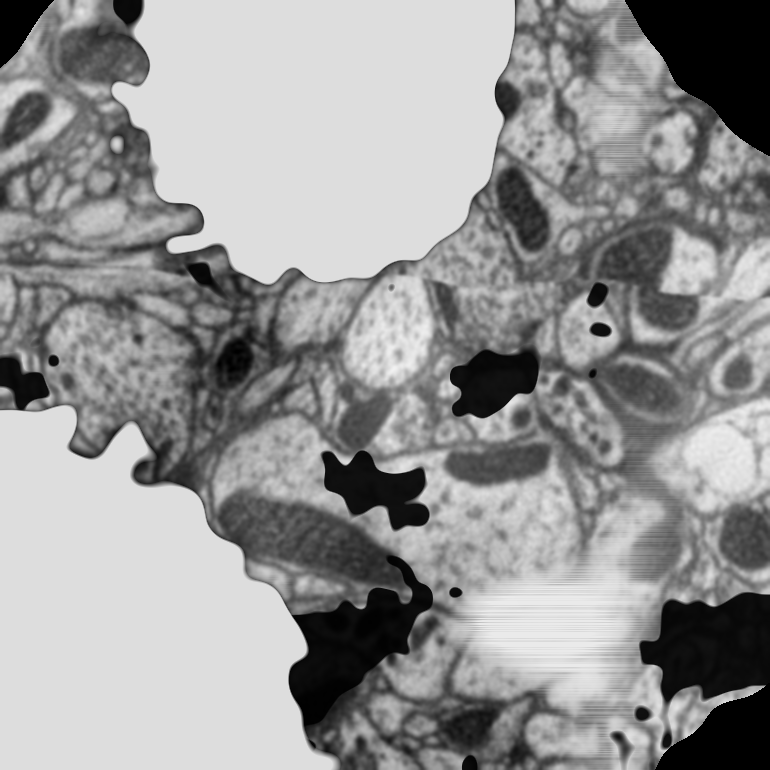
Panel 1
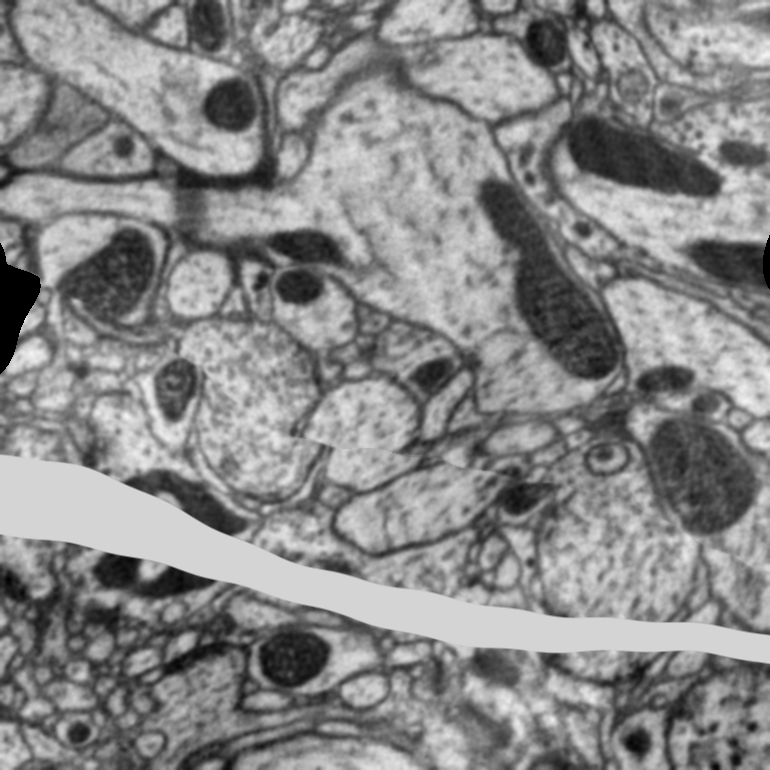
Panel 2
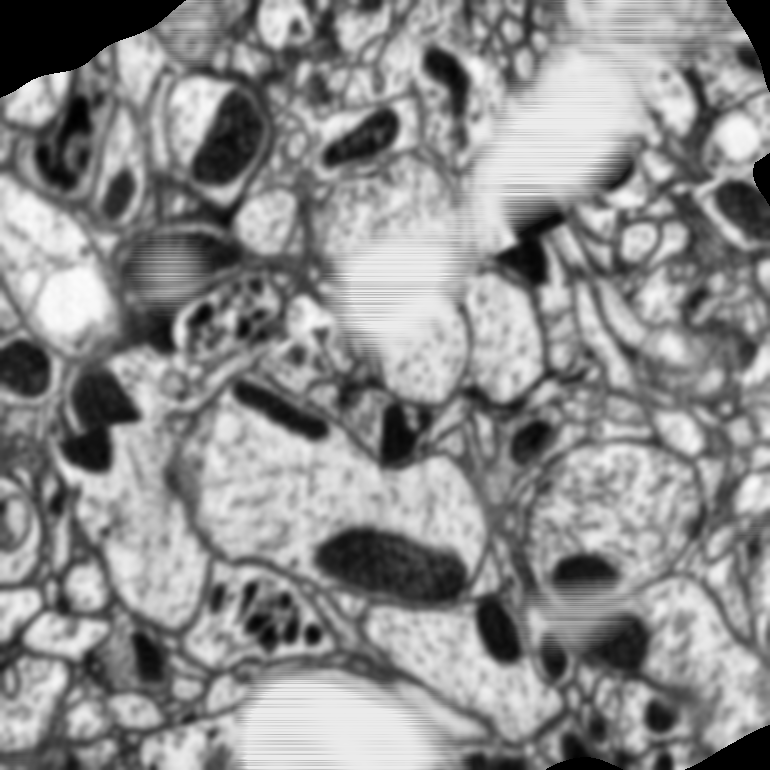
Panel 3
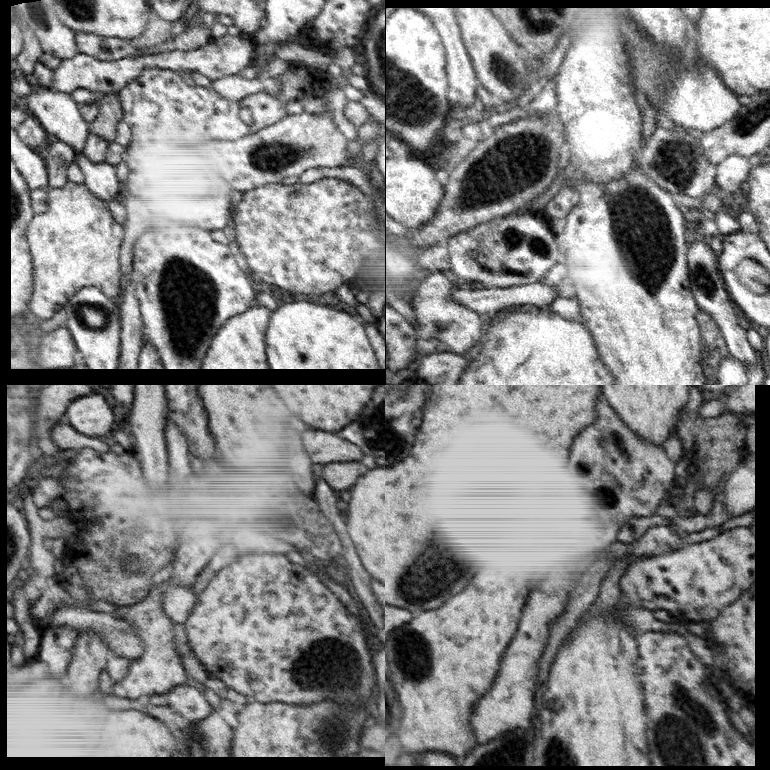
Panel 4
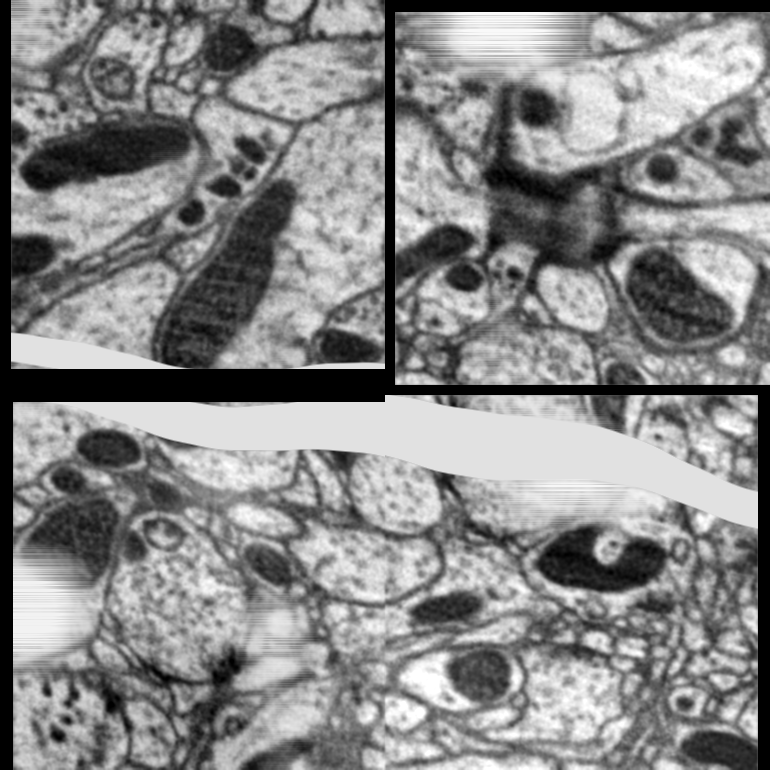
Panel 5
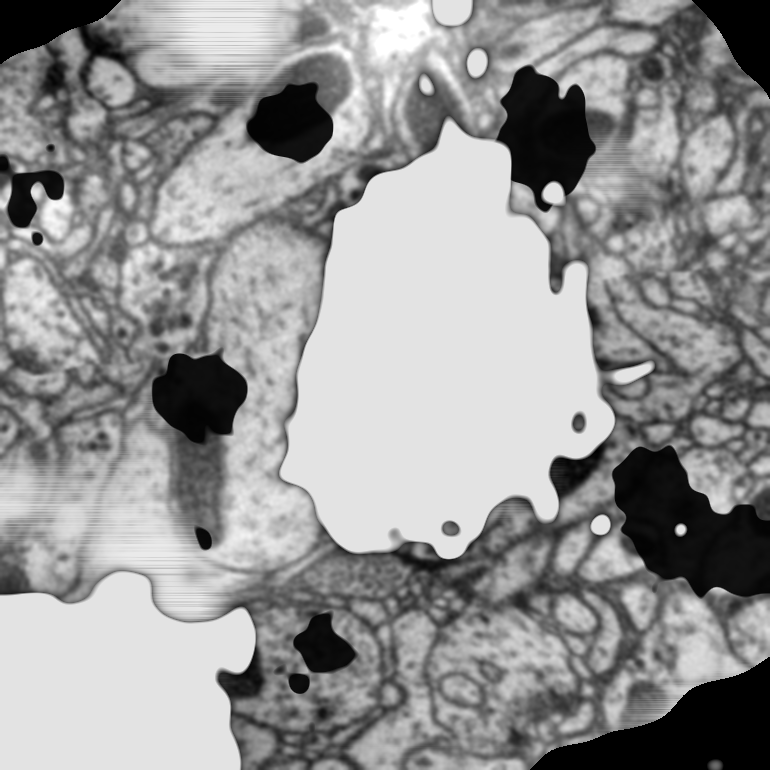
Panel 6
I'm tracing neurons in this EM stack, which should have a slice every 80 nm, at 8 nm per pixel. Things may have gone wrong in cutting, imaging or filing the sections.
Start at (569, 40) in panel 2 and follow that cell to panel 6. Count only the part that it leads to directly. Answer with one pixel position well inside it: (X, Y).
(55, 221)

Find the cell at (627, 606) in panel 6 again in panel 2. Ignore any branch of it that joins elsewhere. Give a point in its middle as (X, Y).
(260, 700)

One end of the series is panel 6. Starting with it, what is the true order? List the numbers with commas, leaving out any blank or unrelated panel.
6, 4, 3, 1, 5, 2

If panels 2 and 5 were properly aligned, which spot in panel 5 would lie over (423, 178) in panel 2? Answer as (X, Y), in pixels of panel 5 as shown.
(359, 163)

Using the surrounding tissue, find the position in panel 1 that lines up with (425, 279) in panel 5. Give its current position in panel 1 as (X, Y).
(492, 441)

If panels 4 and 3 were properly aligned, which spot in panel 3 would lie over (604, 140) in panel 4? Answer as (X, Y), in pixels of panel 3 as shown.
(66, 306)

